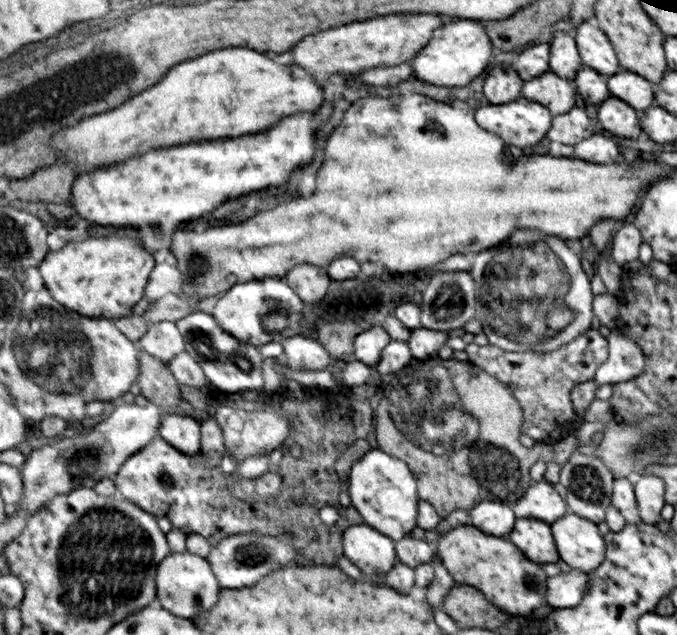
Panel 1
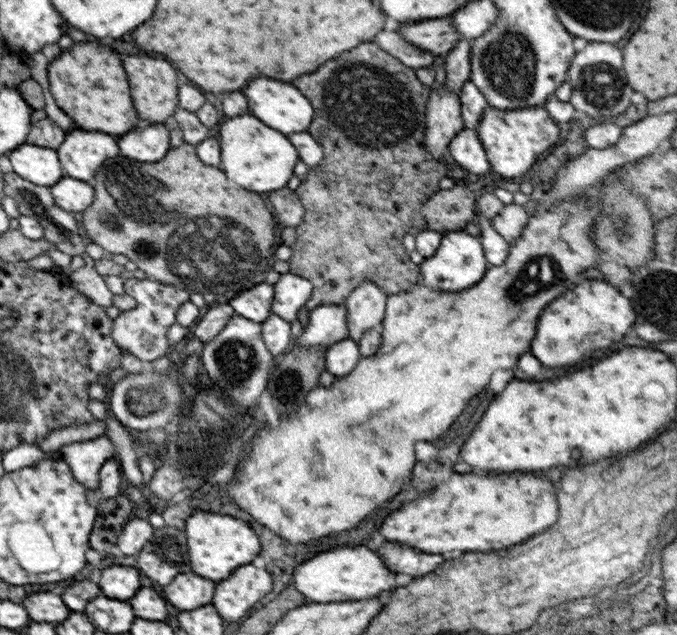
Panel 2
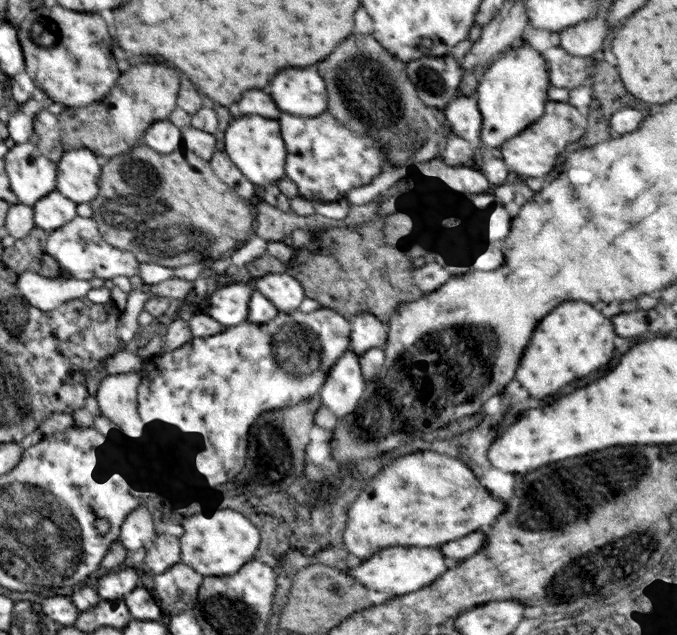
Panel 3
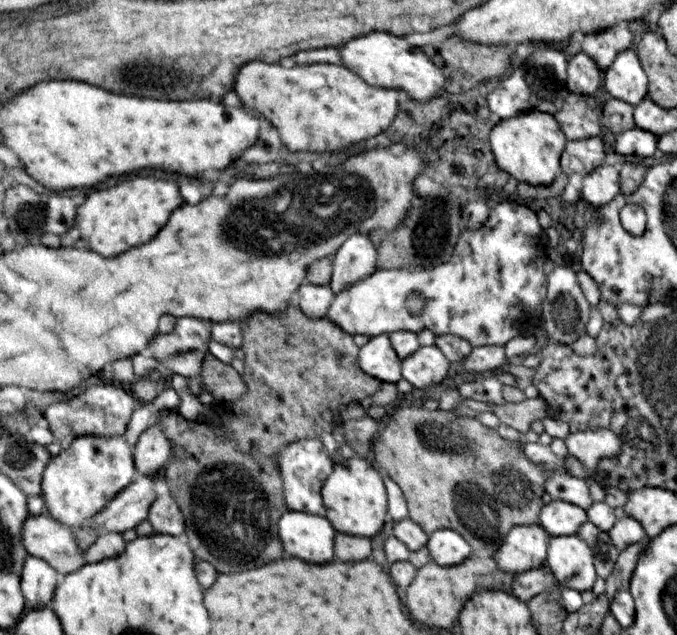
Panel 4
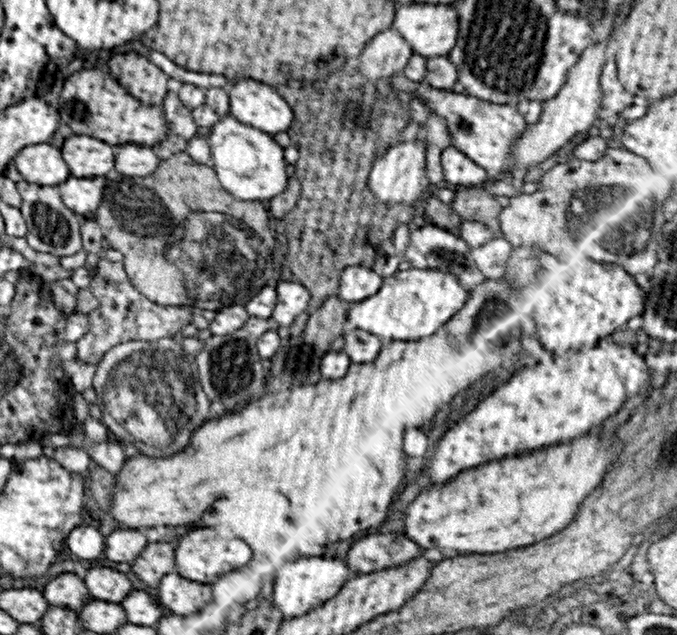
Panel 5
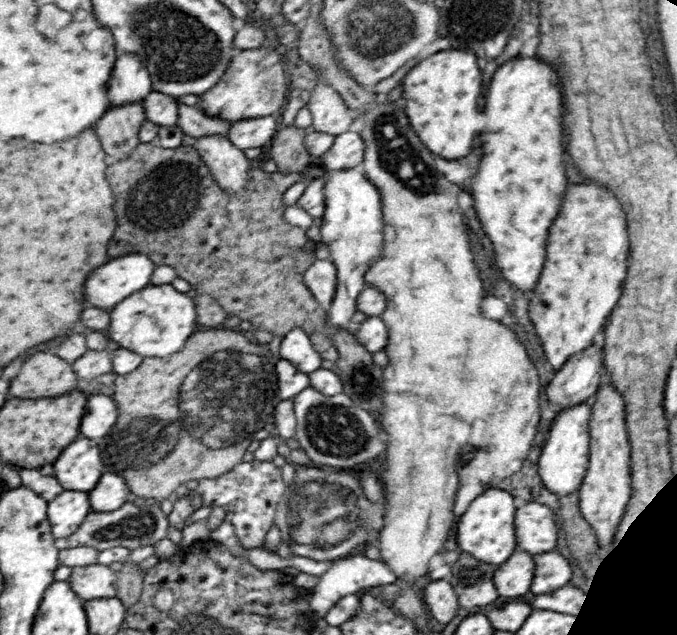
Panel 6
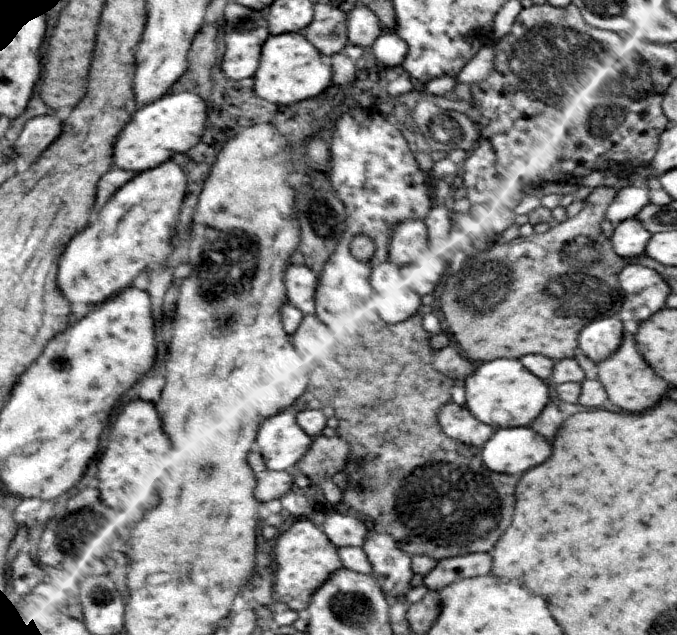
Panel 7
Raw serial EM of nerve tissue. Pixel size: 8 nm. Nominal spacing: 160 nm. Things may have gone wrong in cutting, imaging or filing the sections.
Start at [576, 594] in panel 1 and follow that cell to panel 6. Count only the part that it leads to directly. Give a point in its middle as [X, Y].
[23, 543]

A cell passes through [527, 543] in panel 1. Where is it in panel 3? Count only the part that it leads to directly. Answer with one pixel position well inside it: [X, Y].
[79, 173]

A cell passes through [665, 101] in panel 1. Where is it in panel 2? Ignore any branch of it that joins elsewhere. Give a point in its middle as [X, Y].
[77, 634]

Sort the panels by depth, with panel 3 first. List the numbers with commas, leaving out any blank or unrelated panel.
3, 4, 7, 2, 6, 5, 1

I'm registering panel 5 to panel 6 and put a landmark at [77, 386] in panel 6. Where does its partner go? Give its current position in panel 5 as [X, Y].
[154, 120]

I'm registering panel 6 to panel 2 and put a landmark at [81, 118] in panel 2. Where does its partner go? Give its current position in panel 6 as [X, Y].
[44, 458]

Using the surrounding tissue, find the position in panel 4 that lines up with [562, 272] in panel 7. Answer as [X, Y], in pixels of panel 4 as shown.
[490, 481]

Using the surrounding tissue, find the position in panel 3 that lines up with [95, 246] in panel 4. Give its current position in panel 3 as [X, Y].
[592, 300]

